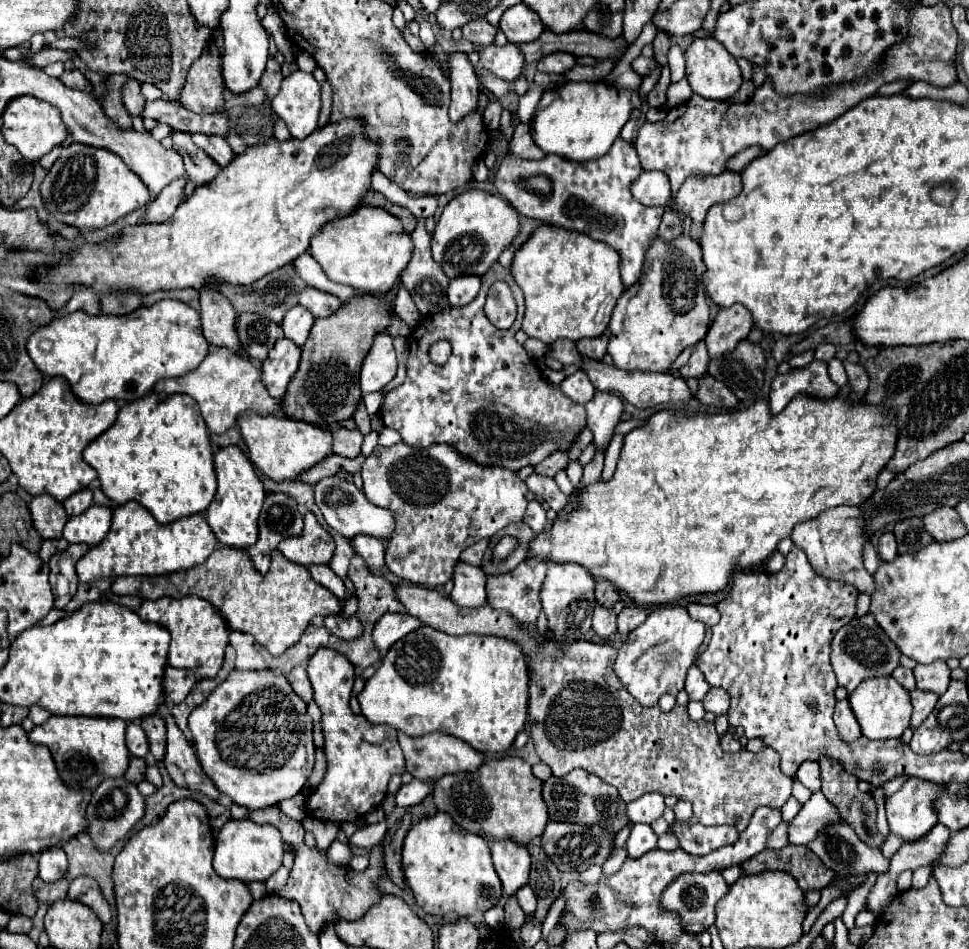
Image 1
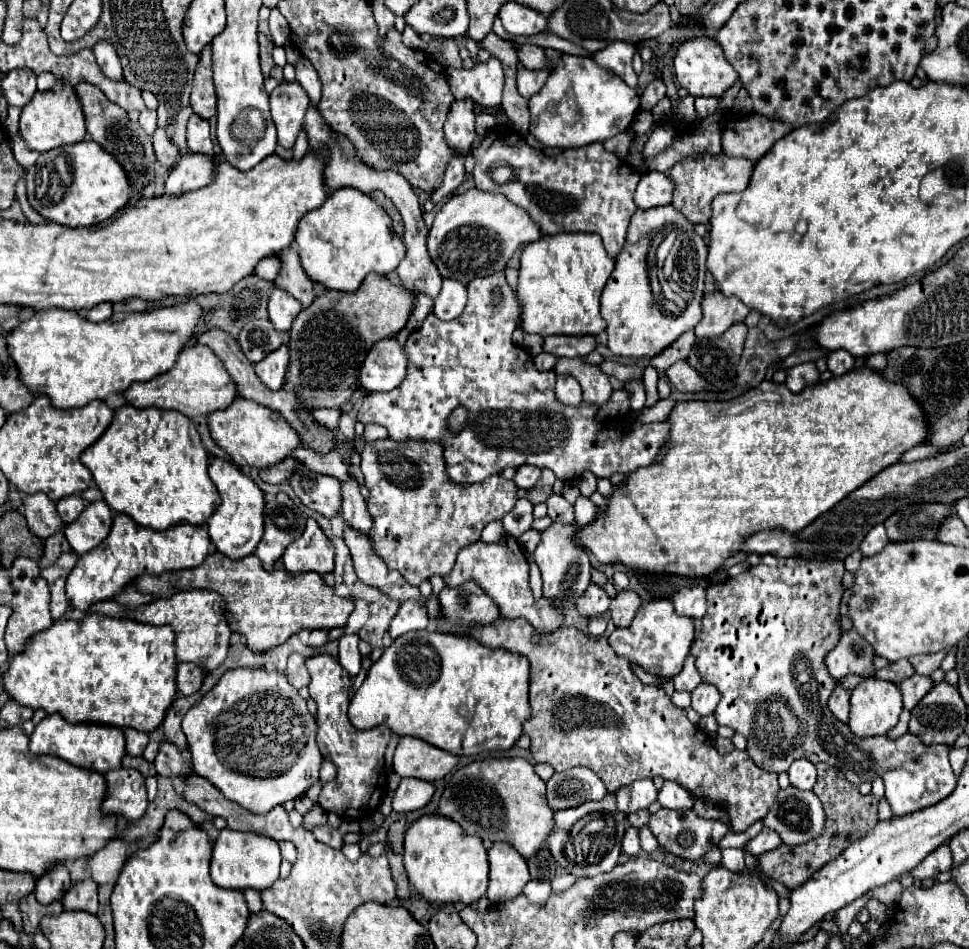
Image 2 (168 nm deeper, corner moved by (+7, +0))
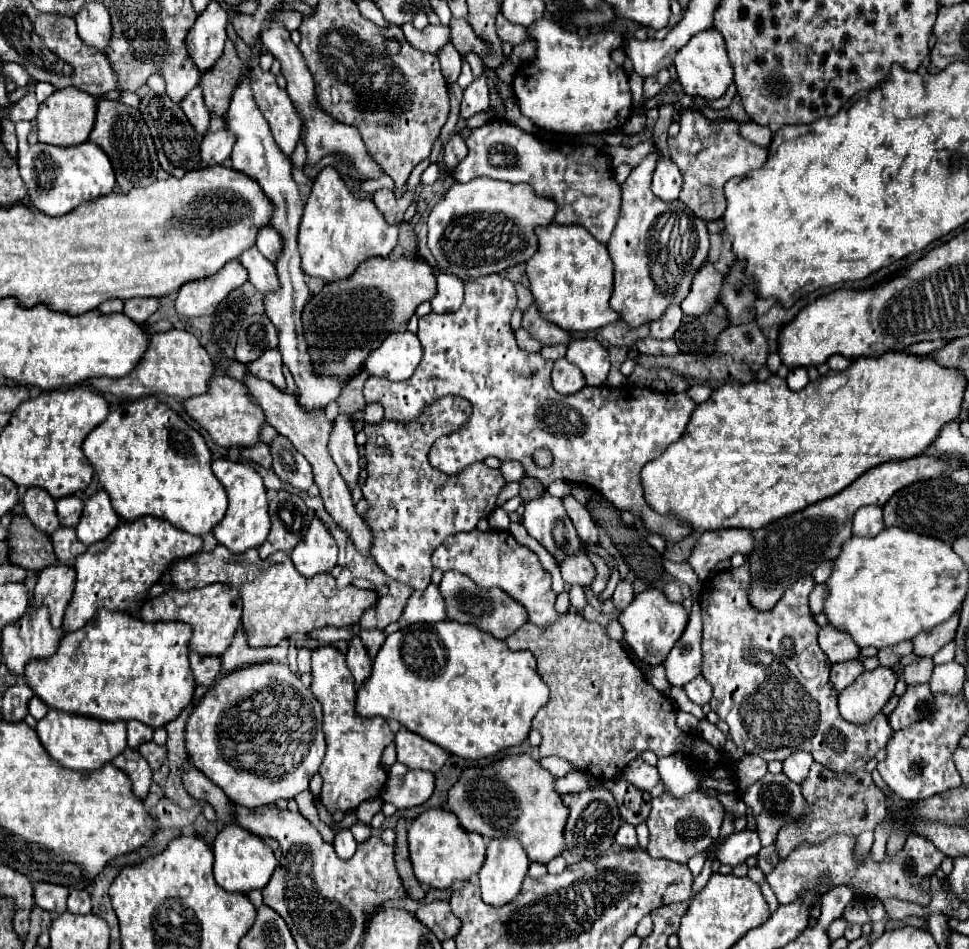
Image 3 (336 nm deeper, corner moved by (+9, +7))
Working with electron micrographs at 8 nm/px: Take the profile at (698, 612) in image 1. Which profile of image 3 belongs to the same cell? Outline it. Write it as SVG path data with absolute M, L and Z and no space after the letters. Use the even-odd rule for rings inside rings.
M668 582L668 584L664 586L664 594L666 594L666 598L668 598L670 602L676 602L676 604L682 604L682 600L684 600L682 588L680 588L676 582Z

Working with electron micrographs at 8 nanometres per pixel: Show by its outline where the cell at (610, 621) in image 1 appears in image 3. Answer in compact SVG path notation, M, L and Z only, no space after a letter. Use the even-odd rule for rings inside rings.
M582 550L582 554L578 554L578 558L568 558L564 564L562 564L562 578L566 584L578 584L582 588L588 588L594 578L596 578L596 570L592 566L592 562L588 560L586 552Z

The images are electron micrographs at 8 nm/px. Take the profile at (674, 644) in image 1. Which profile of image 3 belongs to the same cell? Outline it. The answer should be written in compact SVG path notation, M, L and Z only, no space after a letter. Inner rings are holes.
M648 588L648 590L644 590L642 594L638 594L634 598L632 606L628 606L626 610L620 612L618 622L626 630L626 642L630 644L634 654L642 662L646 662L650 666L658 666L658 664L662 664L666 660L666 656L674 648L674 644L684 634L686 624L688 624L688 612L684 610L682 604L668 602L668 598L664 596L662 590Z

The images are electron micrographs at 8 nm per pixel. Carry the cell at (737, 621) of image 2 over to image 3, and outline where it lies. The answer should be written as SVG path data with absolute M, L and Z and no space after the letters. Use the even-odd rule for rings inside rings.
M742 564L740 568L730 568L716 572L704 580L700 594L702 606L702 676L712 684L714 696L710 708L730 726L732 740L744 748L748 754L756 754L766 762L786 760L794 750L804 750L814 756L814 760L834 772L856 772L864 768L868 760L876 756L878 750L886 748L894 730L888 722L888 716L878 714L874 722L868 724L850 724L846 722L836 704L836 694L830 690L830 660L818 646L820 626L814 620L814 614L808 606L808 596L814 590L816 582L812 576L804 576L794 582L784 596L776 602L772 610L760 612L750 604L748 590L752 584L750 566Z

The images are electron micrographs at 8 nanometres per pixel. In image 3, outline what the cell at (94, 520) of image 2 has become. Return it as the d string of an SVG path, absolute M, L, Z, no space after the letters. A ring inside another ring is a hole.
M98 490L84 502L84 512L80 522L76 524L76 536L86 546L104 540L114 526L118 526L120 516L114 512L110 498L104 490Z

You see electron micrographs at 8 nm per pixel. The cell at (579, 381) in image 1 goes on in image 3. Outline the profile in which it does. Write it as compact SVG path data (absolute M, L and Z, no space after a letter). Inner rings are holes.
M560 358L558 362L554 362L552 384L554 384L554 390L560 394L574 394L586 386L586 382L582 380L582 372L566 358Z

